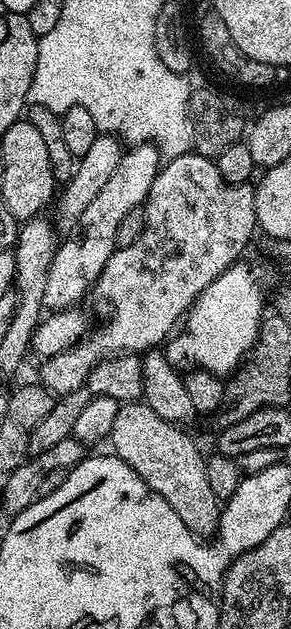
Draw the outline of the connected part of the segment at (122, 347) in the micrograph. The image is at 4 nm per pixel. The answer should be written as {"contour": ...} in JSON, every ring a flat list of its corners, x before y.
{"contour":[[195,151,183,153,161,164,143,211,142,235,138,235,134,243,117,248,110,255,94,286,94,295,96,293,97,299,108,307,108,322,97,329,95,326,83,341,64,353,47,358,42,364,44,366,40,369,39,384,57,398,64,397,70,391,85,388,89,371,99,361,119,357,122,353,143,355,150,349,163,346,173,330,181,324,182,318,191,309,201,291,210,287,210,283,214,283,218,275,222,275,245,256,244,248,251,243,252,236,258,233,255,188,251,184,226,183,215,160,203,157]]}

